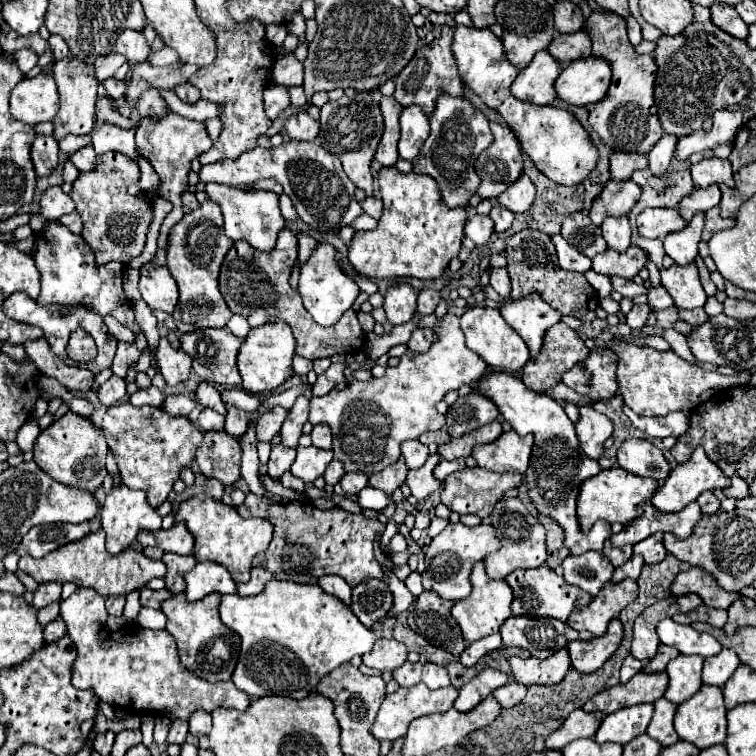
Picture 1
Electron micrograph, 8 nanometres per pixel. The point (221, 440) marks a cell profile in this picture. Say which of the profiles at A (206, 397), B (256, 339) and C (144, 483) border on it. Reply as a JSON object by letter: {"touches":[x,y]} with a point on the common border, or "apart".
{"A":"apart","B":"apart","C":{"touches":[198,446]}}

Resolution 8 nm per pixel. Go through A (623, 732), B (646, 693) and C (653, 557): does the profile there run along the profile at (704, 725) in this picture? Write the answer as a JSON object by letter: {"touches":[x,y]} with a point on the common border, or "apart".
{"A":"apart","B":"apart","C":"apart"}

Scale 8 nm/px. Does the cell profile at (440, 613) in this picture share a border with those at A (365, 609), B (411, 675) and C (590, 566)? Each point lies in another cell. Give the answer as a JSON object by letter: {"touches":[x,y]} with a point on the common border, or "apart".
{"A":"apart","B":"apart","C":"apart"}

